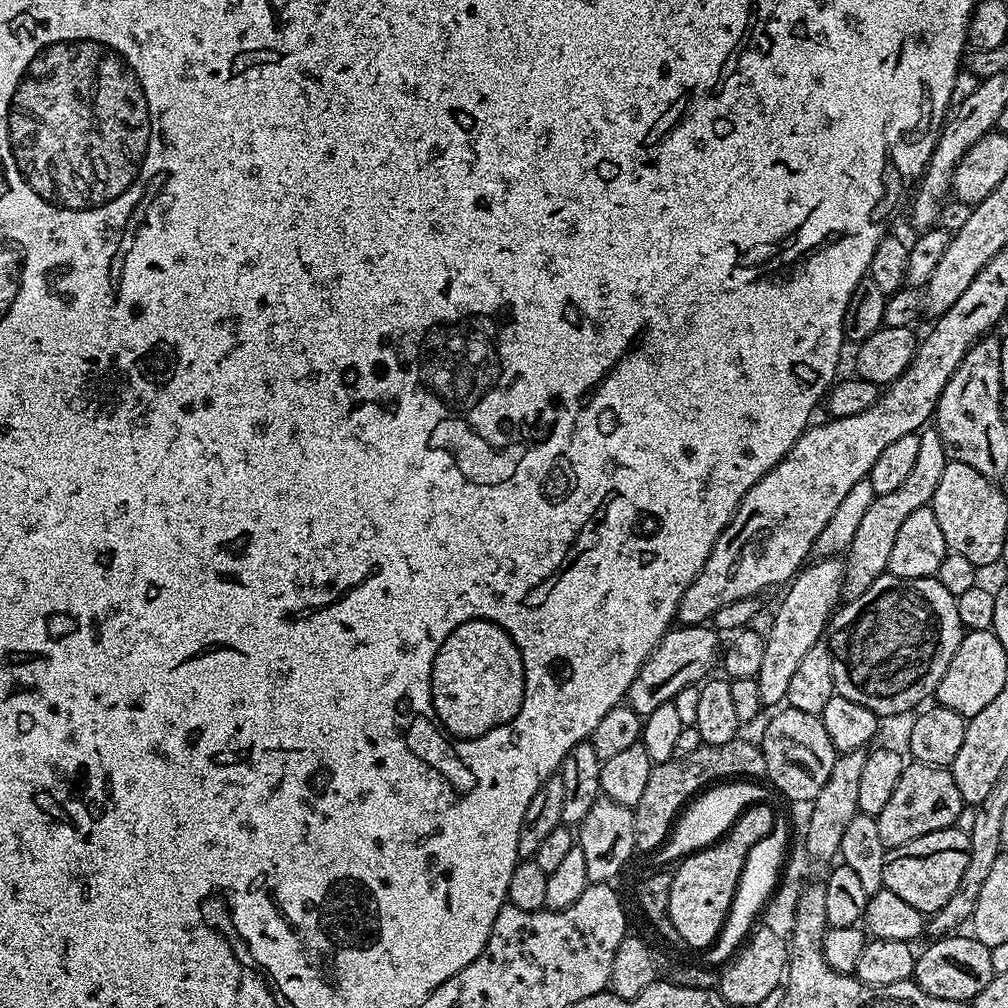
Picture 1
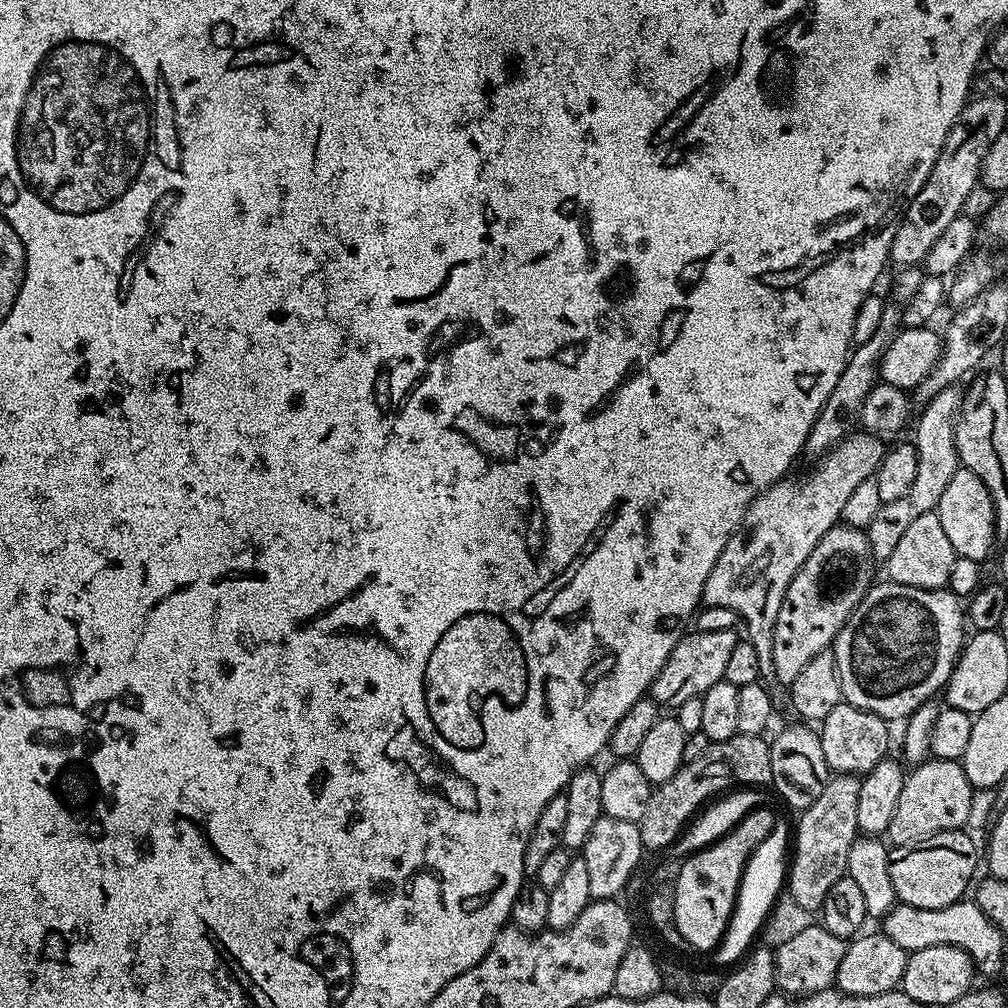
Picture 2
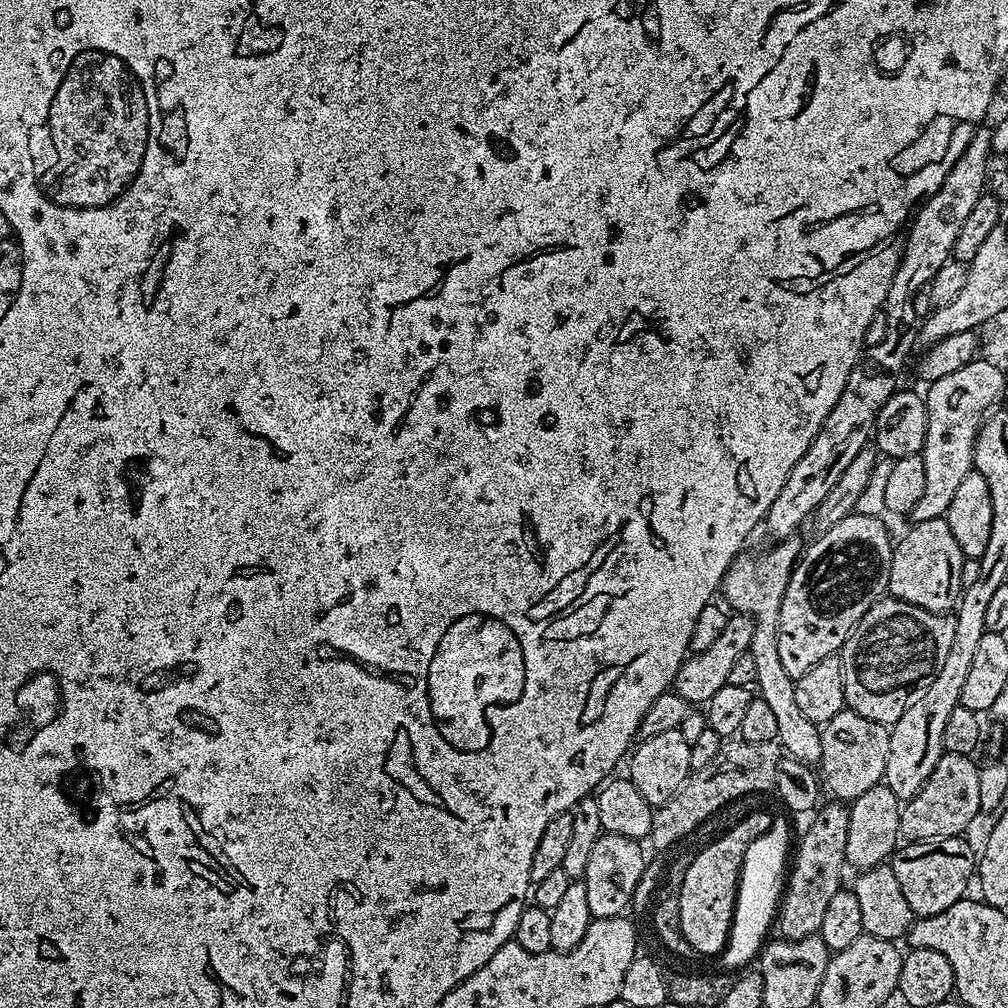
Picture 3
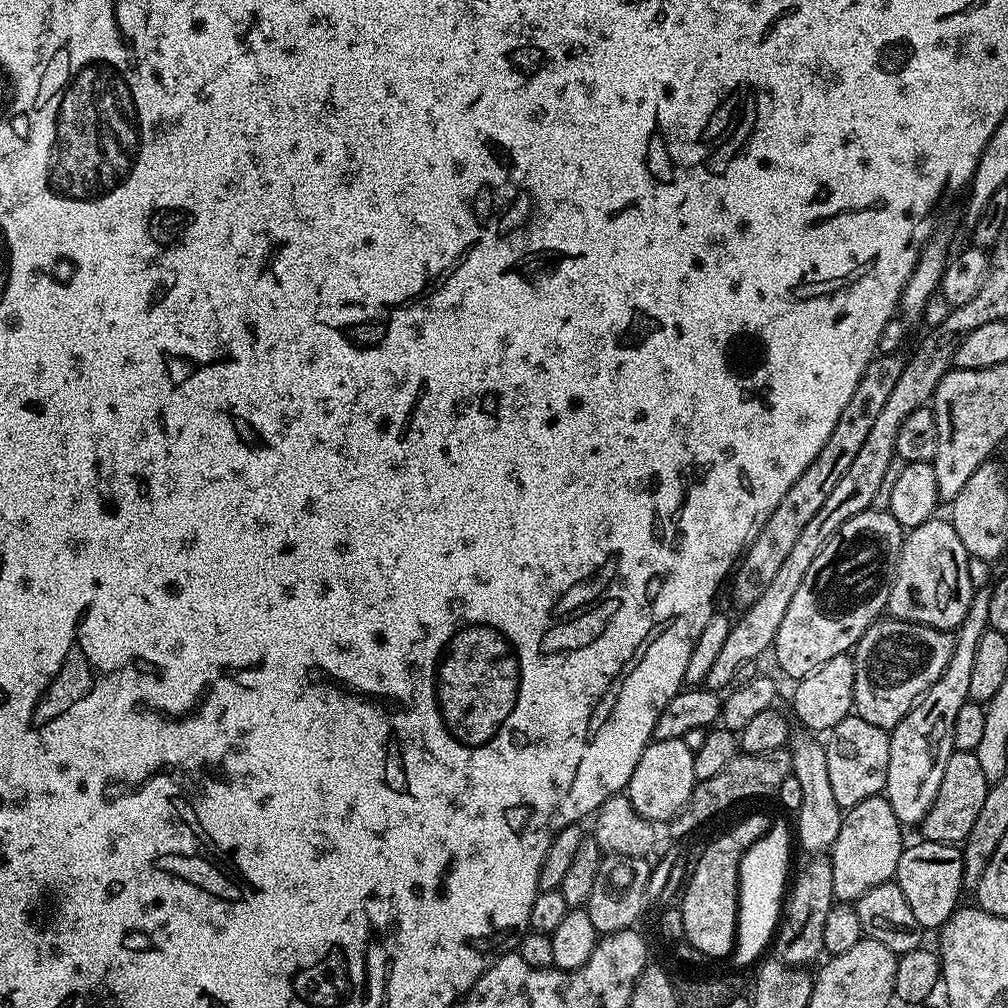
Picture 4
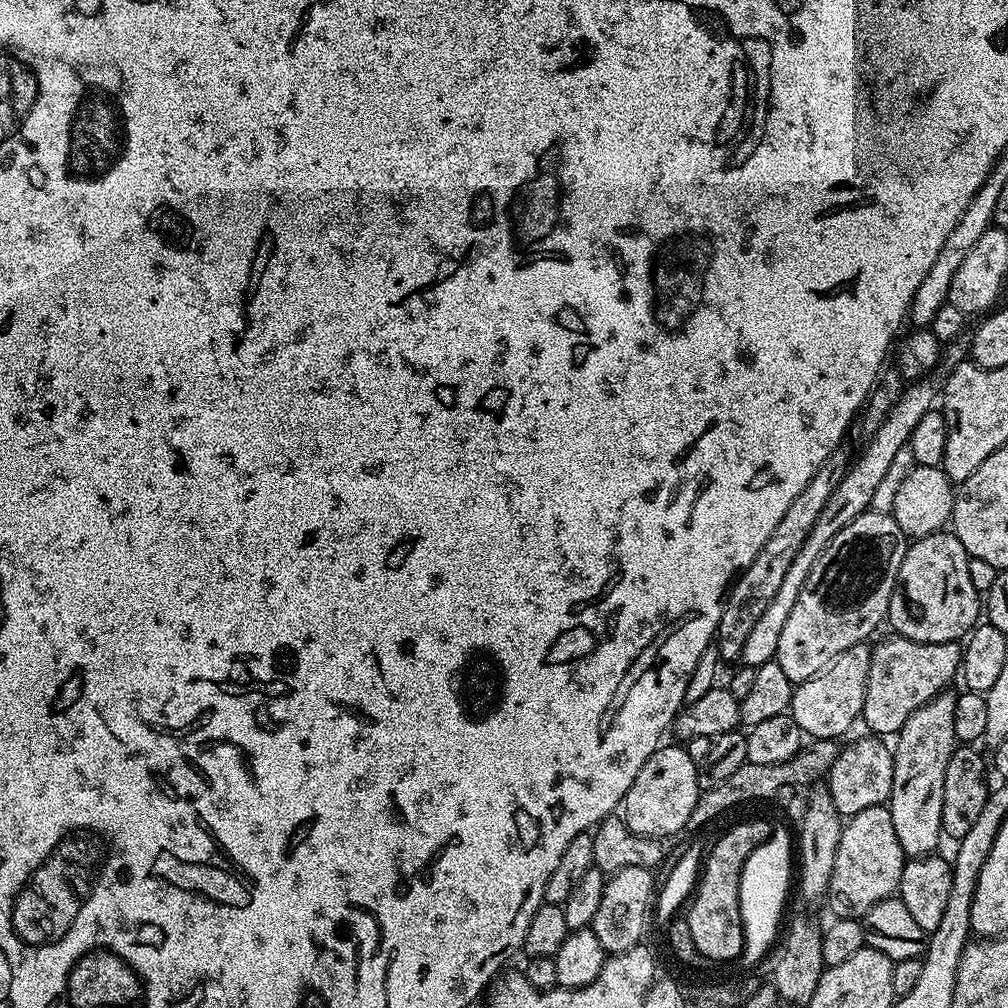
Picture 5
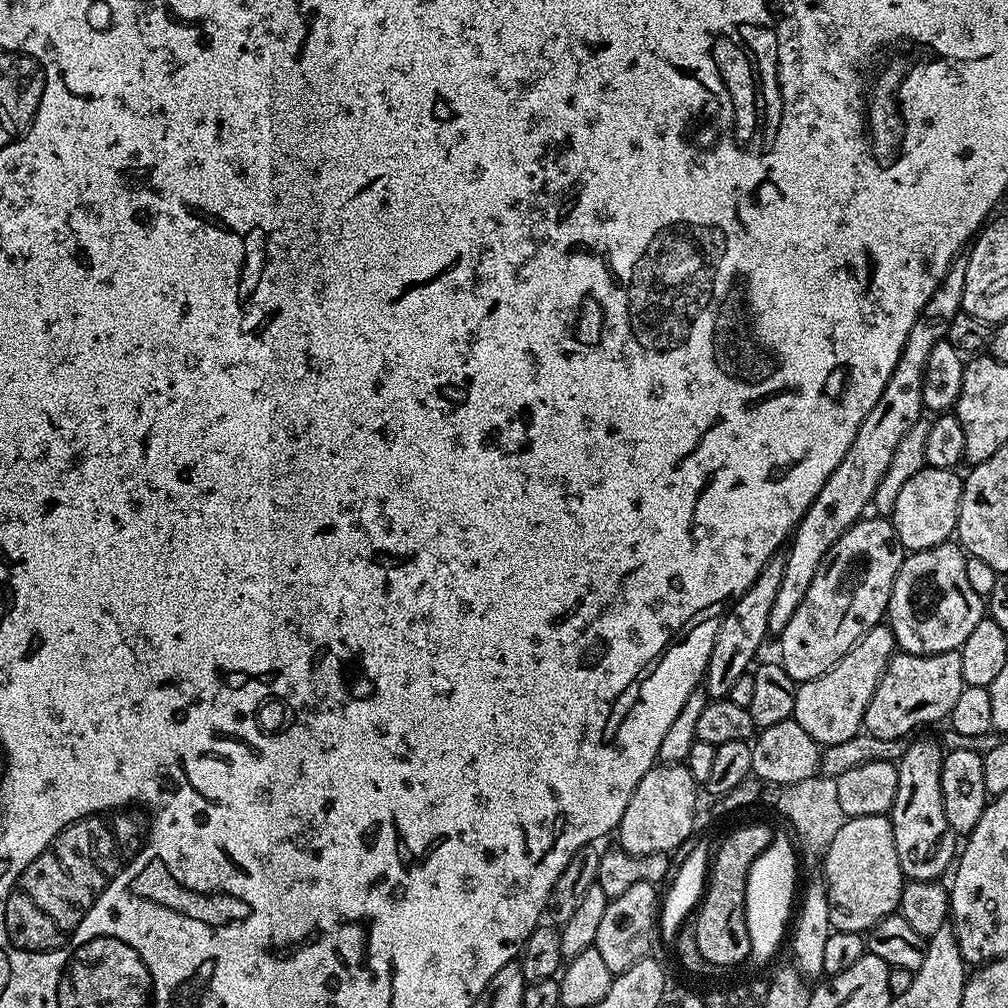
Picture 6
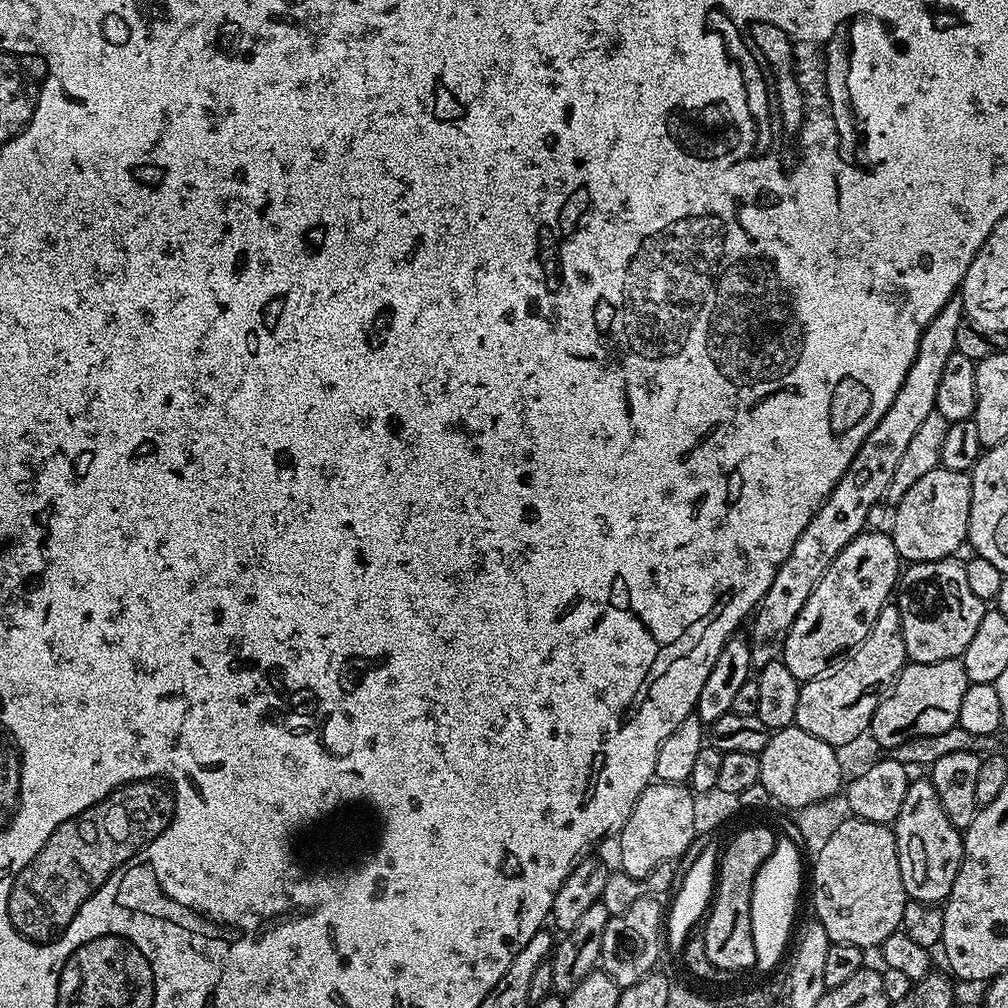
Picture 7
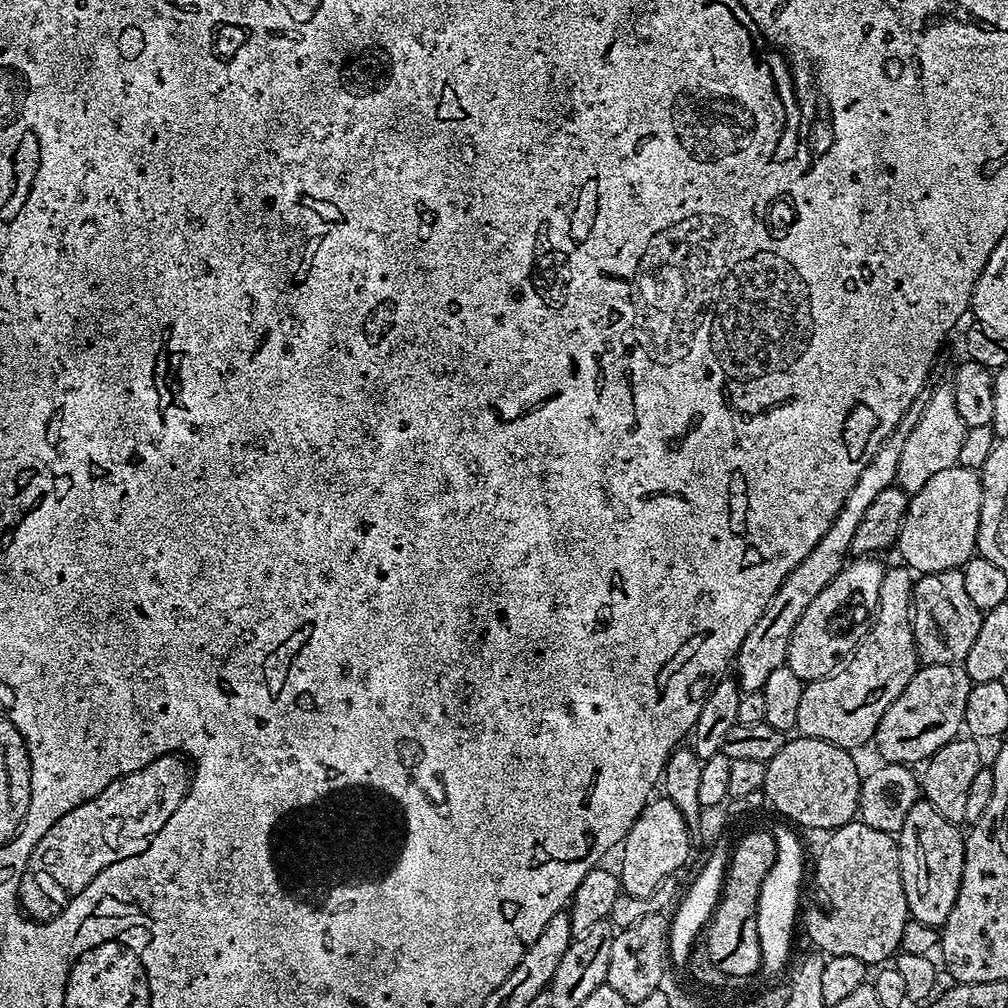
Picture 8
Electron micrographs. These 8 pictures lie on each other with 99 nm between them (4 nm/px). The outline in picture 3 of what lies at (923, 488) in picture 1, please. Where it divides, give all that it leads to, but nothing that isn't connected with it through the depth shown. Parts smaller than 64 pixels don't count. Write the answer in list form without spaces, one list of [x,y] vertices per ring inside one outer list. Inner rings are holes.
[[[977,358],[962,366],[962,370],[954,370],[954,374],[946,374],[946,378],[938,378],[927,385],[928,425],[922,453],[926,466],[926,487],[922,489],[918,506],[914,506],[910,513],[912,524],[930,522],[930,518],[939,516],[947,517],[950,501],[962,478],[973,471],[972,459],[980,425],[1004,396],[1004,371],[1001,366]]]

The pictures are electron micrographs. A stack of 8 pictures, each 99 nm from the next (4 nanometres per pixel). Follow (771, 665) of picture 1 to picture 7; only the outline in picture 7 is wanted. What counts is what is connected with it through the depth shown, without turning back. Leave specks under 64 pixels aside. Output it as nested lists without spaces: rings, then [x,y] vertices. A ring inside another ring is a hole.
[[[865,530],[855,536],[834,558],[826,574],[816,583],[806,606],[794,618],[784,643],[784,665],[801,682],[825,675],[837,667],[835,656],[843,657],[870,634],[882,606],[894,596],[902,571],[902,561],[887,531]]]

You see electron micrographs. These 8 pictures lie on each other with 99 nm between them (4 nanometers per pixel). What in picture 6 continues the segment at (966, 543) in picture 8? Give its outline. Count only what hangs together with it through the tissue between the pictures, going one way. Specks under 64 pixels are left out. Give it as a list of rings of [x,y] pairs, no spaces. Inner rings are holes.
[[[922,467],[899,491],[898,500],[890,517],[900,545],[909,553],[921,552],[953,539],[964,481],[959,471],[950,468]]]

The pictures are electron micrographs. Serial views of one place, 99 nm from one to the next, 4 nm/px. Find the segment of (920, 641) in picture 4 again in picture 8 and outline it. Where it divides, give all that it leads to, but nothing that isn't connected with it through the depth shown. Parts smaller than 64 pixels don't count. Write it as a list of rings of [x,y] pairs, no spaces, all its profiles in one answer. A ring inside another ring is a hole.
[[[963,663],[917,667],[906,690],[894,698],[878,722],[874,745],[880,751],[879,759],[890,764],[916,766],[927,762],[946,742],[957,739],[964,728],[966,698],[970,698],[972,685]]]

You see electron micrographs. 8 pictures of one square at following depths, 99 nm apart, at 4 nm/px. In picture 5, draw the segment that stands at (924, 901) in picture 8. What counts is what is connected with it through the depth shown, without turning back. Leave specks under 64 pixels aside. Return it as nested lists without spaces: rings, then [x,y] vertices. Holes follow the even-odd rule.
[[[945,690],[930,698],[921,708],[914,710],[910,718],[895,733],[892,761],[894,762],[894,782],[892,795],[888,797],[886,807],[894,818],[894,834],[898,834],[898,842],[902,846],[905,857],[931,856],[942,841],[942,786],[946,782],[946,766],[952,757],[952,751],[958,747],[954,734],[954,706],[957,693]]]

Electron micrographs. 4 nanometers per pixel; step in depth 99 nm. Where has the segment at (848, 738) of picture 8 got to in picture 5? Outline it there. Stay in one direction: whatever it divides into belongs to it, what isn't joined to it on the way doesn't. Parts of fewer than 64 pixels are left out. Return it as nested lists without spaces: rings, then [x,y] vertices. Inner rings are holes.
[[[867,643],[842,650],[818,674],[806,678],[792,690],[790,714],[801,733],[812,740],[836,740],[861,719],[866,698],[866,678],[870,674],[871,647]]]

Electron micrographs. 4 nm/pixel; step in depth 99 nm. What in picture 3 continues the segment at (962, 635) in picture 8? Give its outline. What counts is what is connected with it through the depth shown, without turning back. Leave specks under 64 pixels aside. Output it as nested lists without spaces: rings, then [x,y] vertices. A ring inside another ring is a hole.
[[[945,517],[930,518],[930,522],[918,522],[909,527],[909,532],[895,541],[890,562],[890,578],[887,595],[914,606],[922,606],[931,612],[948,614],[955,609],[962,591],[960,579],[965,556],[950,534]]]

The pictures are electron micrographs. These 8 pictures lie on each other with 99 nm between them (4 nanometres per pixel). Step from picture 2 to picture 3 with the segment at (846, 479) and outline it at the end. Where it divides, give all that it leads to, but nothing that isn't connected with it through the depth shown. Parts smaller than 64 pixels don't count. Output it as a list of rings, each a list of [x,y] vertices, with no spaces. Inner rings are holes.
[[[789,538],[773,543],[771,545],[773,548],[768,548],[765,552],[758,553],[757,556],[748,552],[749,550],[741,551],[726,570],[722,596],[724,592],[725,601],[723,600],[723,603],[729,609],[749,616],[756,623],[750,651],[760,662],[759,699],[770,705],[774,719],[778,722],[776,740],[791,759],[800,760],[801,763],[809,766],[816,766],[819,765],[822,758],[820,728],[814,722],[810,722],[810,718],[806,718],[806,714],[802,714],[802,709],[798,707],[798,702],[794,699],[796,682],[794,677],[786,674],[786,669],[782,667],[782,657],[778,654],[778,634],[776,633],[784,591],[788,580],[792,577],[792,569],[796,567],[796,561],[802,555],[802,544],[799,544],[798,541],[799,539]]]

